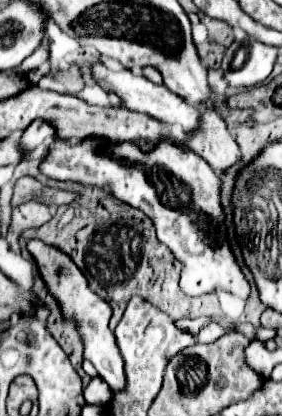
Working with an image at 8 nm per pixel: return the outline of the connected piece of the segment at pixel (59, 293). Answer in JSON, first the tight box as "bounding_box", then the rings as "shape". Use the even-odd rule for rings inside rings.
{"bounding_box":[28,239,126,389],"shape":[[[30,239],[28,241],[28,251],[32,253],[36,265],[38,265],[38,271],[40,271],[40,277],[44,279],[46,283],[46,289],[50,291],[50,295],[58,301],[60,309],[62,309],[62,317],[66,321],[74,321],[74,327],[82,339],[82,345],[84,345],[84,357],[96,367],[98,375],[114,389],[122,389],[124,383],[126,383],[126,377],[124,377],[124,361],[120,357],[120,351],[116,347],[116,339],[114,339],[114,333],[108,329],[108,321],[112,317],[112,307],[102,301],[102,297],[96,297],[94,291],[90,289],[88,281],[76,281],[76,265],[72,261],[70,255],[62,253],[58,247],[54,245],[48,245],[40,239]]]}

